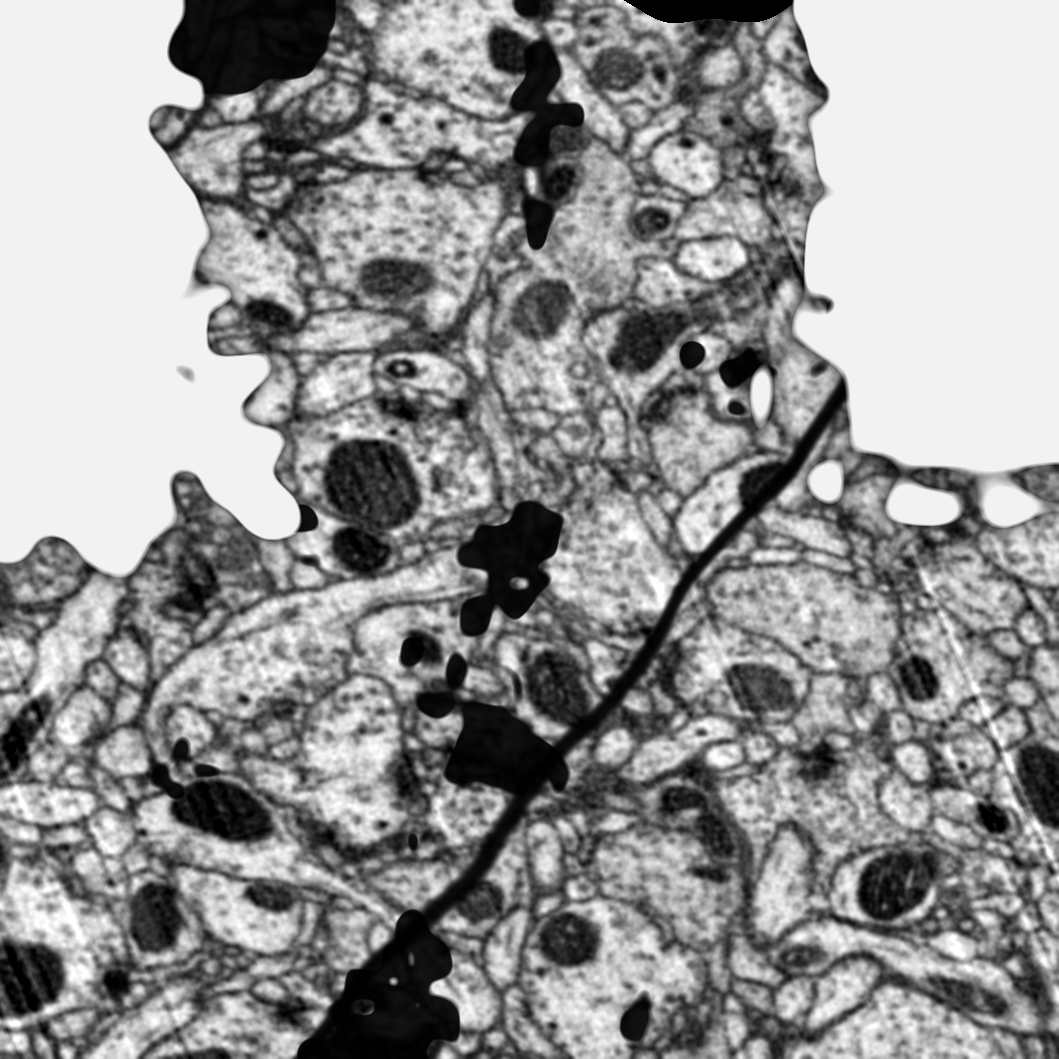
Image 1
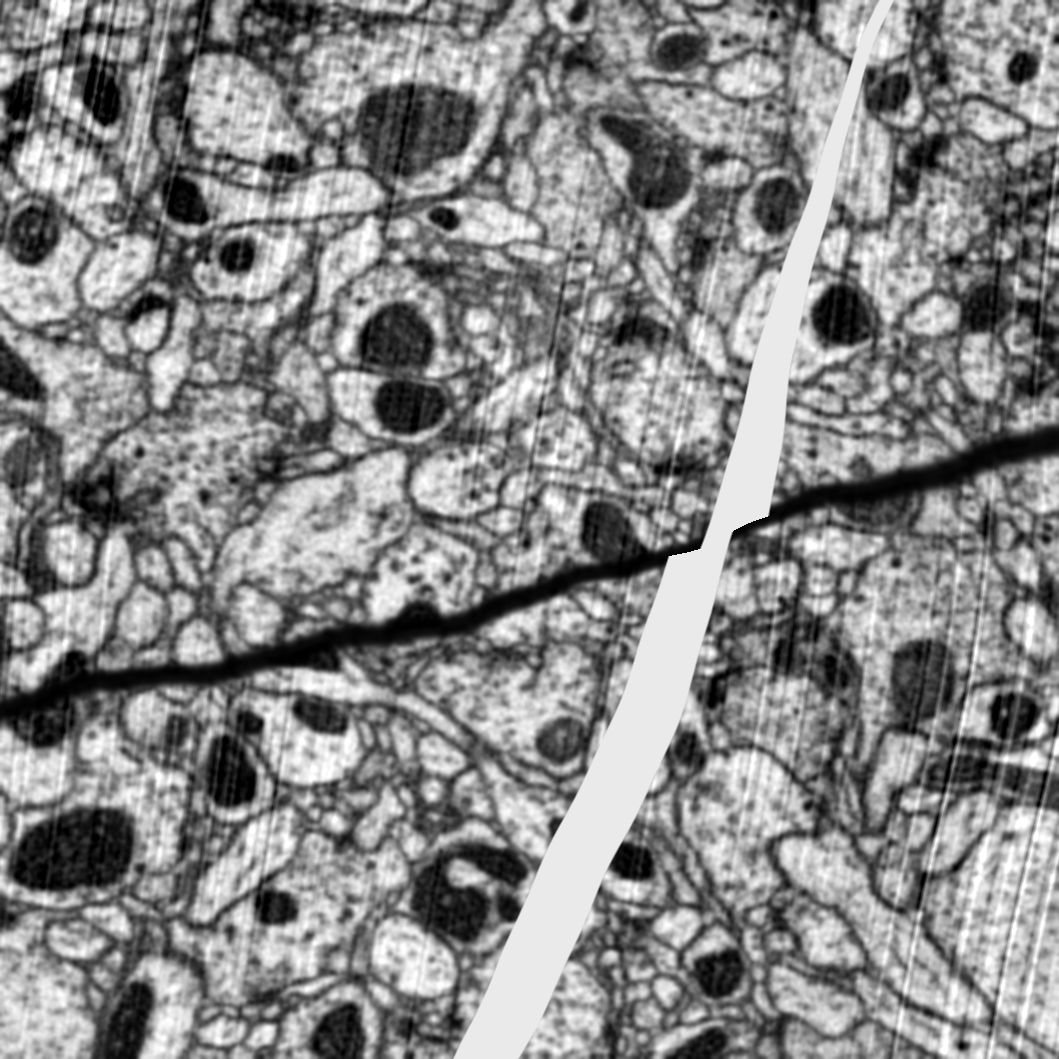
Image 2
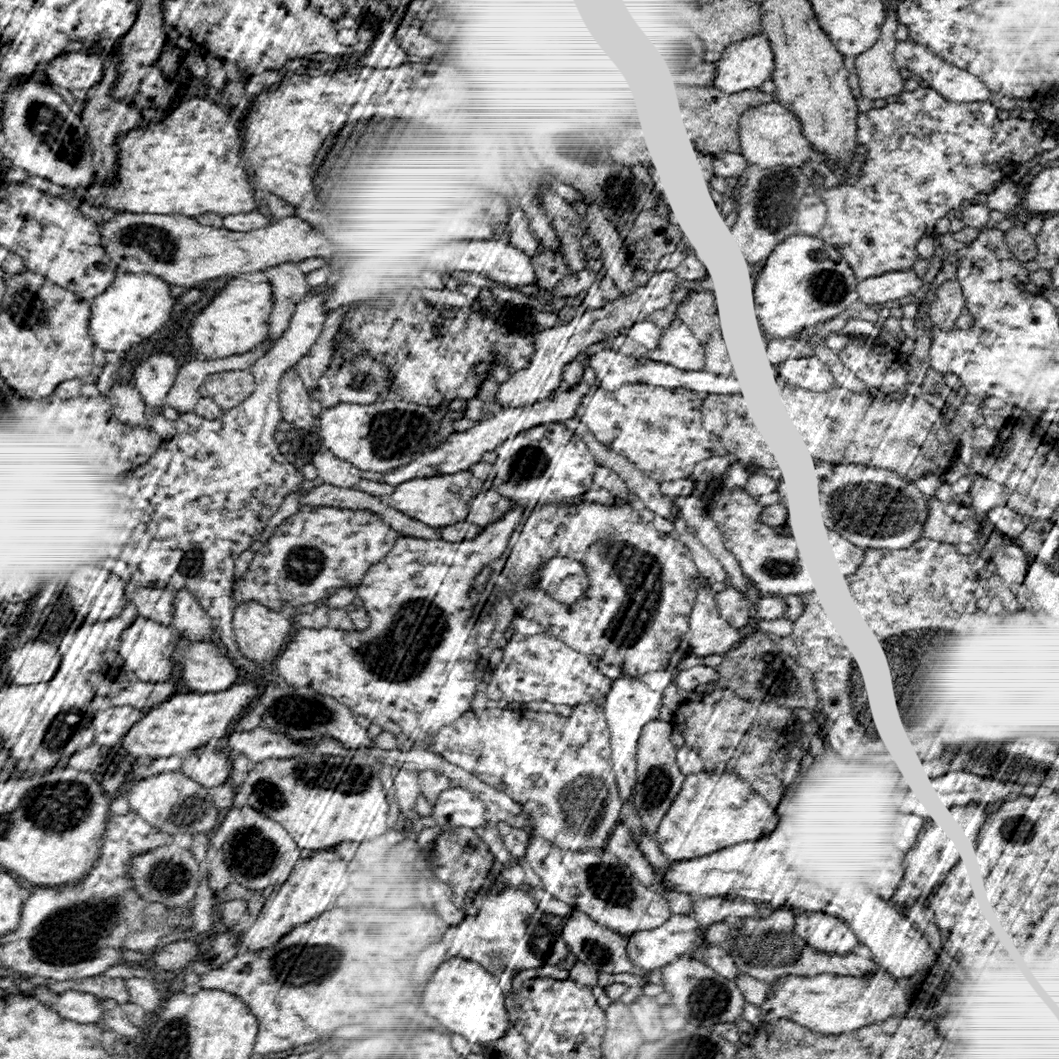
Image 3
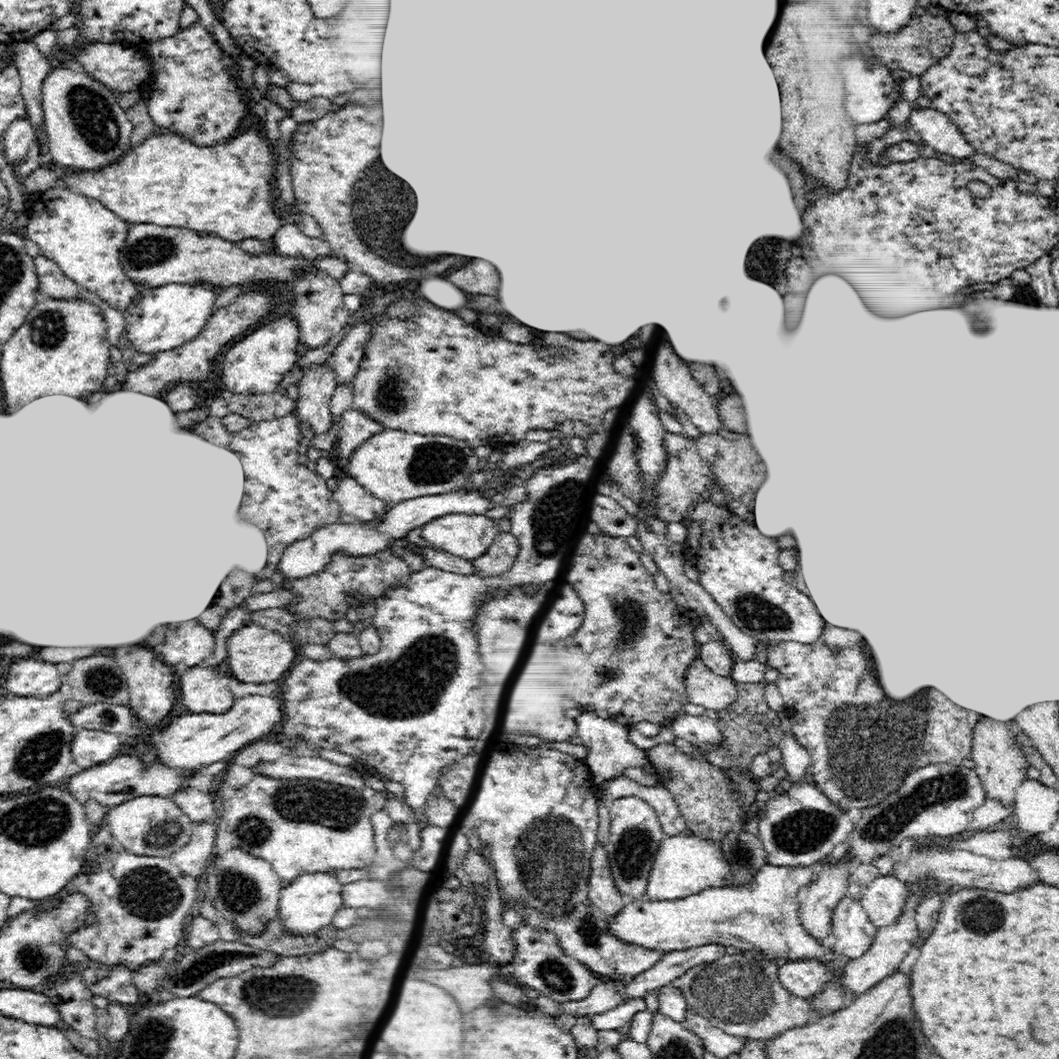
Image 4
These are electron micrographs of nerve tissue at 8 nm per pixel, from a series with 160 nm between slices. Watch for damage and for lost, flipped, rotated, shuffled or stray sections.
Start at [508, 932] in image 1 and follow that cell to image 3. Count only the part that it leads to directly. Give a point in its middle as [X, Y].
[631, 703]

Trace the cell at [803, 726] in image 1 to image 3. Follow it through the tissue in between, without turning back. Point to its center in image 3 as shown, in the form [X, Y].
[939, 527]

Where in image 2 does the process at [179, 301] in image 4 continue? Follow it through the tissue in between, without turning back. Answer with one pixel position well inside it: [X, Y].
[117, 264]

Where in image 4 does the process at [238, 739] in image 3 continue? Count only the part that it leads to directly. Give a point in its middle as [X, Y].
[287, 768]

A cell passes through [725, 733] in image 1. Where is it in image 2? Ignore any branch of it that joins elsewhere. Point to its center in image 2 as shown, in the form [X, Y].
[776, 585]

